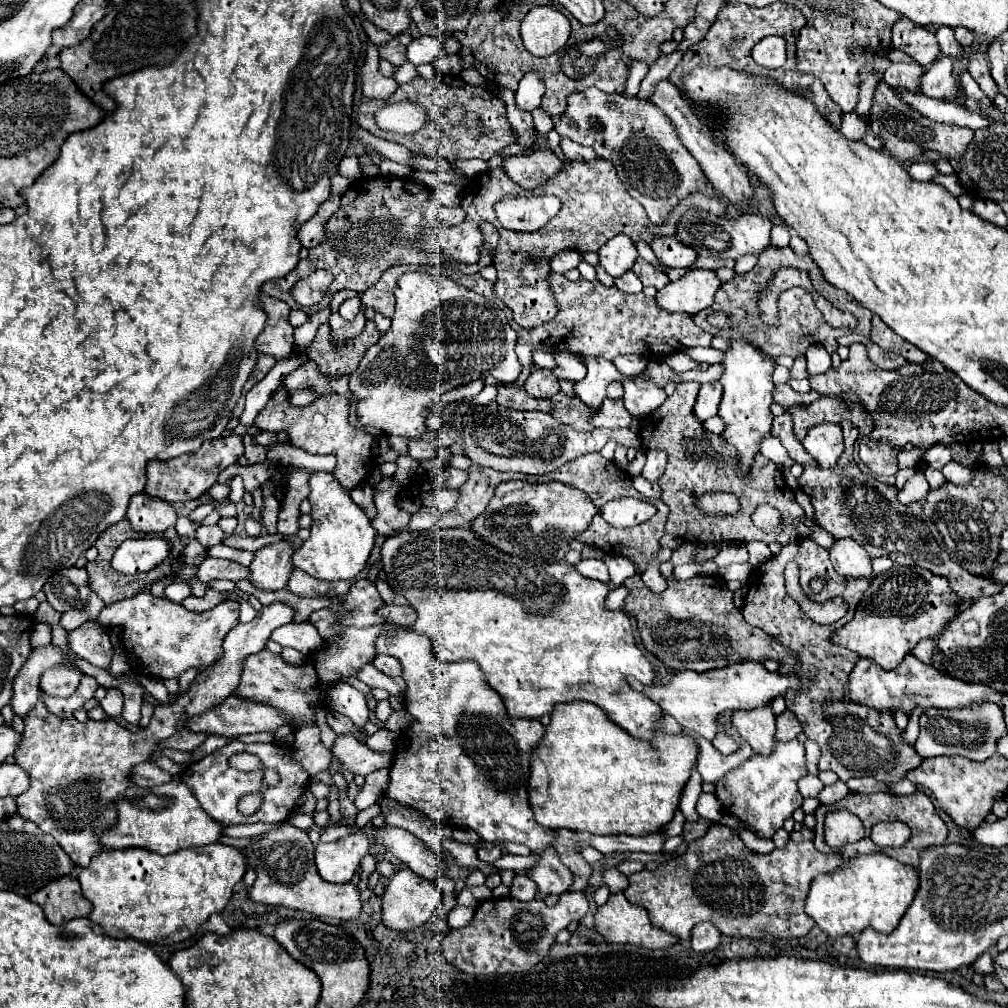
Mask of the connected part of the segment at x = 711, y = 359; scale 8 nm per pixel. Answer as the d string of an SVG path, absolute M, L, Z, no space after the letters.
M710 346L708 348L686 348L686 354L690 354L690 358L696 362L708 362L708 364L716 364L718 360L722 360L722 352Z

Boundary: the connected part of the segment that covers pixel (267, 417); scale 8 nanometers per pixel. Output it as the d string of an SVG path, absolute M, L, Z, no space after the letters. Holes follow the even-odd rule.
M278 388L266 408L256 416L254 424L260 430L268 432L280 432L288 430L290 442L310 454L334 454L338 458L338 466L334 470L334 476L338 482L346 488L352 490L354 486L362 484L364 478L370 474L370 448L374 444L374 436L364 430L356 430L354 426L348 424L348 400L342 396L324 396L314 400L310 406L304 408L294 408L288 404L288 394L284 388ZM366 468L366 474L364 474Z

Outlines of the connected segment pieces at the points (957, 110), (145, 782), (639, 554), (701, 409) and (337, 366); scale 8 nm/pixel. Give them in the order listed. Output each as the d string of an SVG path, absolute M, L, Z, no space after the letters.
M896 90L896 94L910 108L922 112L924 116L928 116L934 122L958 124L958 126L966 126L966 128L972 128L972 130L988 126L988 120L982 120L980 114L966 110L962 104L958 104L954 100L936 100L936 98L928 98L924 94L912 94L912 92L906 92L906 90Z
M154 762L138 764L132 770L132 782L138 784L138 786L144 786L144 788L152 788L152 786L158 786L158 784L166 784L170 780L172 780L172 776L168 772L164 772L164 770L160 770Z
M648 500L648 502L652 502L652 504L658 508L658 512L656 512L650 520L642 522L640 526L632 526L632 528L614 528L614 526L610 526L610 524L602 518L602 514L598 512L598 514L594 516L590 528L588 528L586 532L582 532L582 534L578 536L578 540L584 542L584 544L590 544L590 546L596 546L596 548L604 550L606 554L626 556L626 558L634 560L636 566L638 566L638 572L642 574L644 568L648 566L650 558L656 554L656 550L658 550L658 546L660 546L660 538L664 536L664 524L666 524L666 518L668 518L668 506L666 506L662 500Z
M716 380L716 382L706 382L700 386L700 392L698 392L698 400L696 400L696 406L694 406L694 414L704 422L712 416L718 414L718 404L720 404L720 398L722 398L722 384Z
M366 320L364 330L344 344L334 344L330 324L322 324L318 328L312 346L308 348L308 358L316 362L320 374L328 378L340 378L354 372L354 368L358 368L366 348L376 344L378 338L380 332L374 320Z

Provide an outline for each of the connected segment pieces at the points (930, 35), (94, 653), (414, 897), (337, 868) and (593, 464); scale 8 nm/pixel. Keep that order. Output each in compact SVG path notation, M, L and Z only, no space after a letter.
M900 16L892 28L892 46L896 50L910 54L924 68L936 62L940 56L940 48L934 38L934 32L910 24L910 20L906 20L904 16Z
M86 622L76 630L66 634L70 650L98 668L108 668L112 660L112 642L108 628L102 628L100 622Z
M402 868L392 876L392 880L386 886L386 892L382 896L382 922L388 928L400 930L400 932L412 930L416 926L422 926L424 922L428 922L428 918L438 908L438 904L440 904L440 890L434 886L434 882L422 880L418 874L410 872L410 868Z
M352 832L336 842L320 842L316 846L316 866L326 882L350 882L374 842L372 834Z
M586 454L562 466L562 484L586 492L598 510L614 498L640 498L638 490L632 486L632 478L600 454Z

